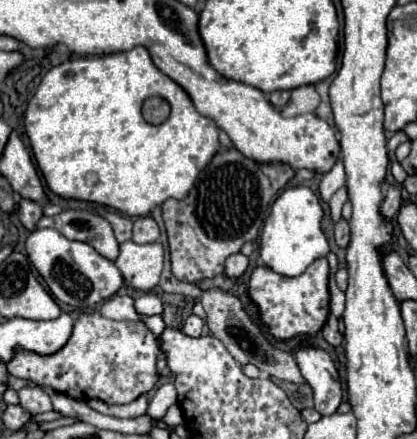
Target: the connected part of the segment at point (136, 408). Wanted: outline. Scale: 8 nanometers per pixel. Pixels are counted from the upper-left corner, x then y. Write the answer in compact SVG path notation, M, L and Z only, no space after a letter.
M142 394L140 398L136 398L130 404L108 404L108 402L102 402L102 400L90 400L88 406L102 412L102 414L116 416L116 418L138 418L138 416L146 414L148 394Z

